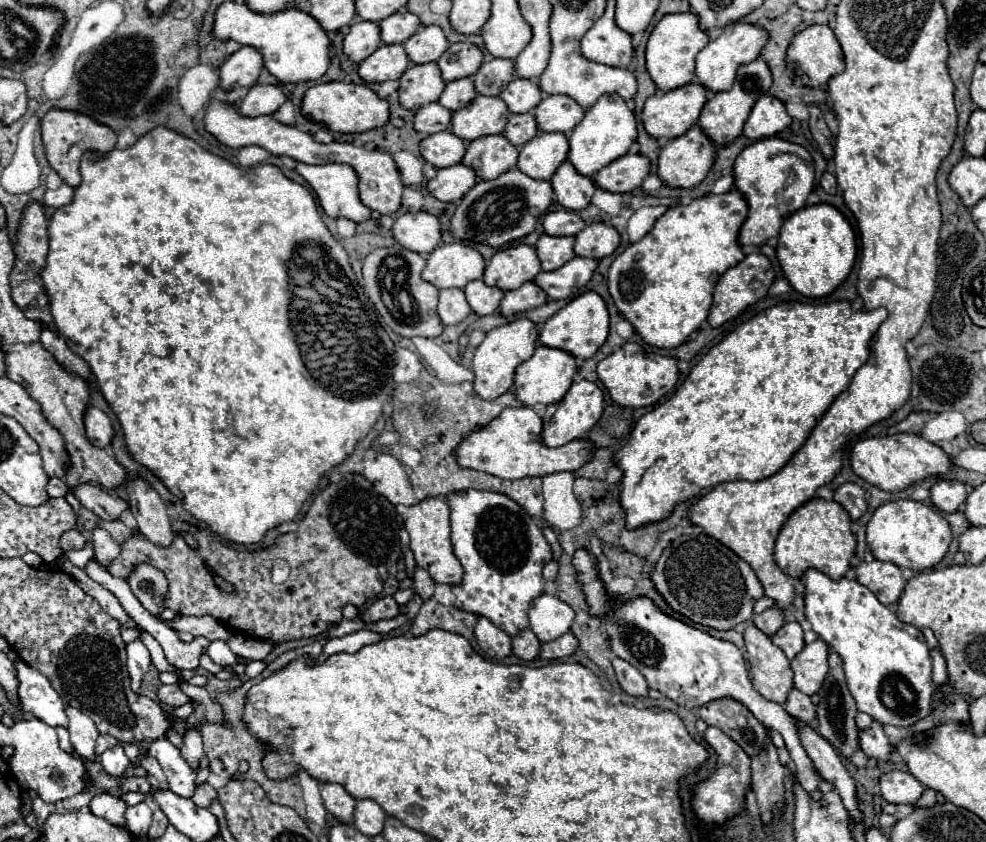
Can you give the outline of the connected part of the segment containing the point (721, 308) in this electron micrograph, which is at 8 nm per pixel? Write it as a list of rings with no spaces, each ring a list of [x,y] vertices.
[[[762,253],[746,255],[738,265],[730,267],[718,279],[718,283],[714,287],[714,303],[712,303],[712,309],[710,309],[710,315],[708,315],[708,323],[712,327],[720,327],[722,323],[734,319],[748,305],[754,305],[758,299],[762,299],[768,293],[772,281],[774,281],[774,271],[772,271],[772,265],[770,265],[768,257],[762,255]]]

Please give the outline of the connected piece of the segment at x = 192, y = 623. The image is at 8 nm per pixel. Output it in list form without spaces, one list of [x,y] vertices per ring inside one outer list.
[[[176,615],[172,621],[166,621],[174,631],[188,631],[194,637],[202,635],[210,641],[214,639],[224,639],[228,641],[228,637],[232,635],[228,629],[222,629],[222,625],[218,625],[218,621],[214,621],[214,617],[184,617],[184,615]]]

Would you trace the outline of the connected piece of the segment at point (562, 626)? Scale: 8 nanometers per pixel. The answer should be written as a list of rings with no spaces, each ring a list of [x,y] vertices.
[[[544,593],[532,601],[528,617],[530,617],[530,629],[542,643],[546,643],[570,631],[574,611],[568,603],[560,601],[558,597]]]

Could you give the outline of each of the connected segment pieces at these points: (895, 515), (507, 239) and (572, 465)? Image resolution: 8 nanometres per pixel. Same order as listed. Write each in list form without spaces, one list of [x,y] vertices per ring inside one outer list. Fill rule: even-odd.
[[[900,499],[880,505],[866,525],[866,543],[876,559],[890,561],[898,567],[908,567],[916,573],[938,565],[948,553],[950,541],[952,531],[948,521],[932,507],[912,499]]]
[[[510,169],[492,181],[478,181],[456,205],[456,213],[450,219],[450,233],[456,239],[484,243],[490,247],[504,247],[530,235],[540,217],[552,203],[552,185],[548,181],[536,181],[518,169]]]
[[[506,407],[488,425],[470,431],[460,441],[460,445],[454,449],[454,459],[462,469],[484,471],[484,473],[490,473],[490,475],[500,477],[500,479],[524,479],[524,477],[544,477],[546,473],[558,473],[558,471],[576,471],[592,457],[592,443],[590,441],[578,439],[578,441],[570,441],[570,443],[566,443],[562,447],[550,449],[550,447],[542,445],[540,431],[542,431],[542,419],[530,407]],[[582,449],[588,449],[590,453],[588,455],[580,455]]]

